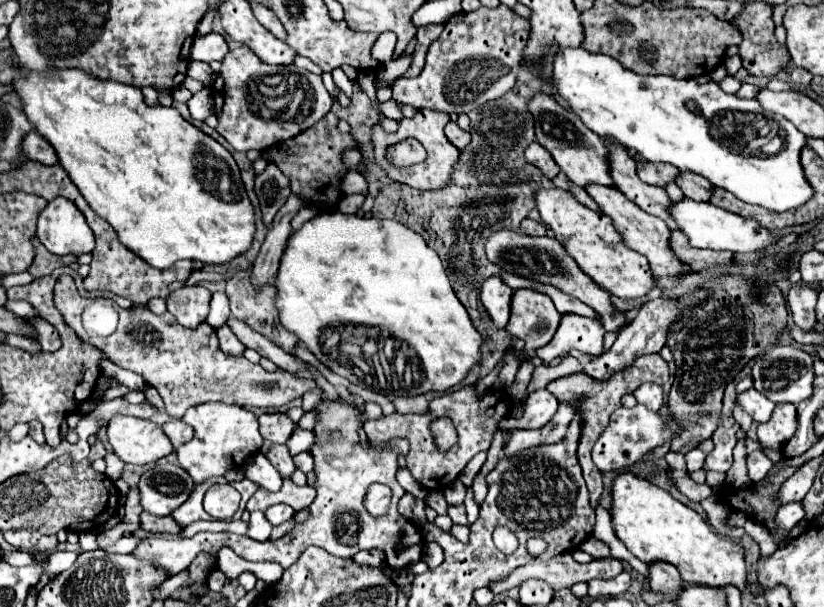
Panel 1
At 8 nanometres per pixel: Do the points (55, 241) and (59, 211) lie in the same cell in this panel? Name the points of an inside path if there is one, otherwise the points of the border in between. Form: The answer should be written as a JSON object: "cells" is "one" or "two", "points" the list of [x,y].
{"cells":"one","points":[[63,226]]}

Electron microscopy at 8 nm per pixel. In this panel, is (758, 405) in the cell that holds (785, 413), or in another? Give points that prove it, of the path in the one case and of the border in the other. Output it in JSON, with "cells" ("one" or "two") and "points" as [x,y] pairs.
{"cells":"two","points":[[759,424],[763,424],[770,421],[770,418],[772,417],[772,414],[774,413],[774,410],[776,409],[777,405]]}

